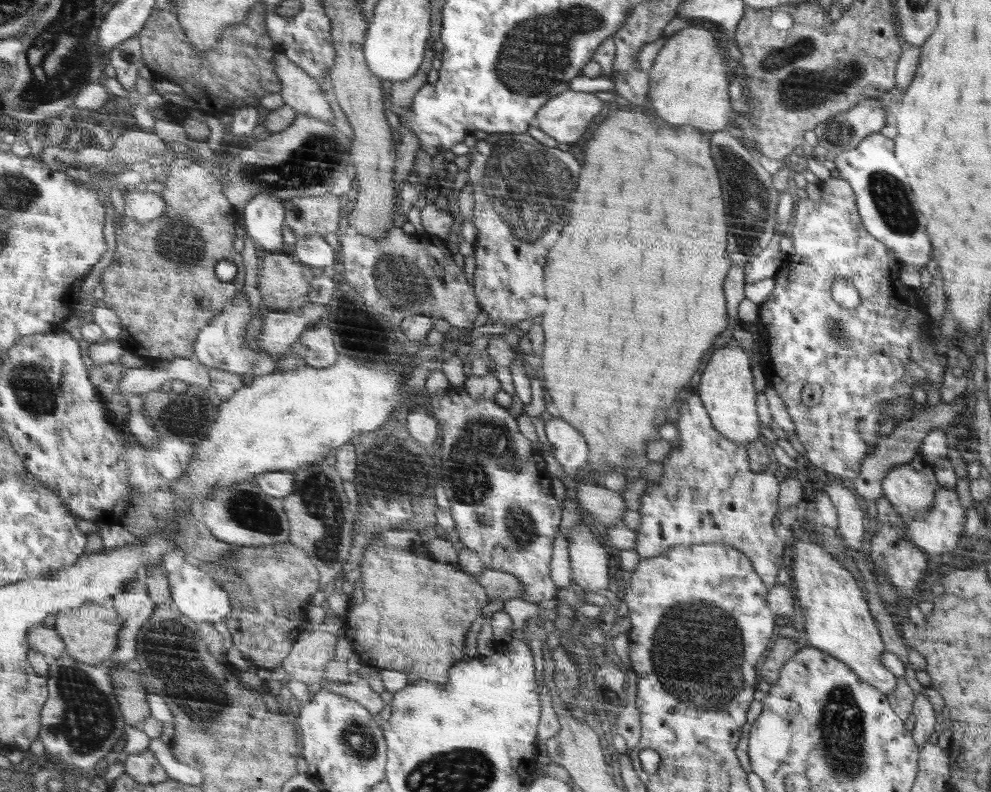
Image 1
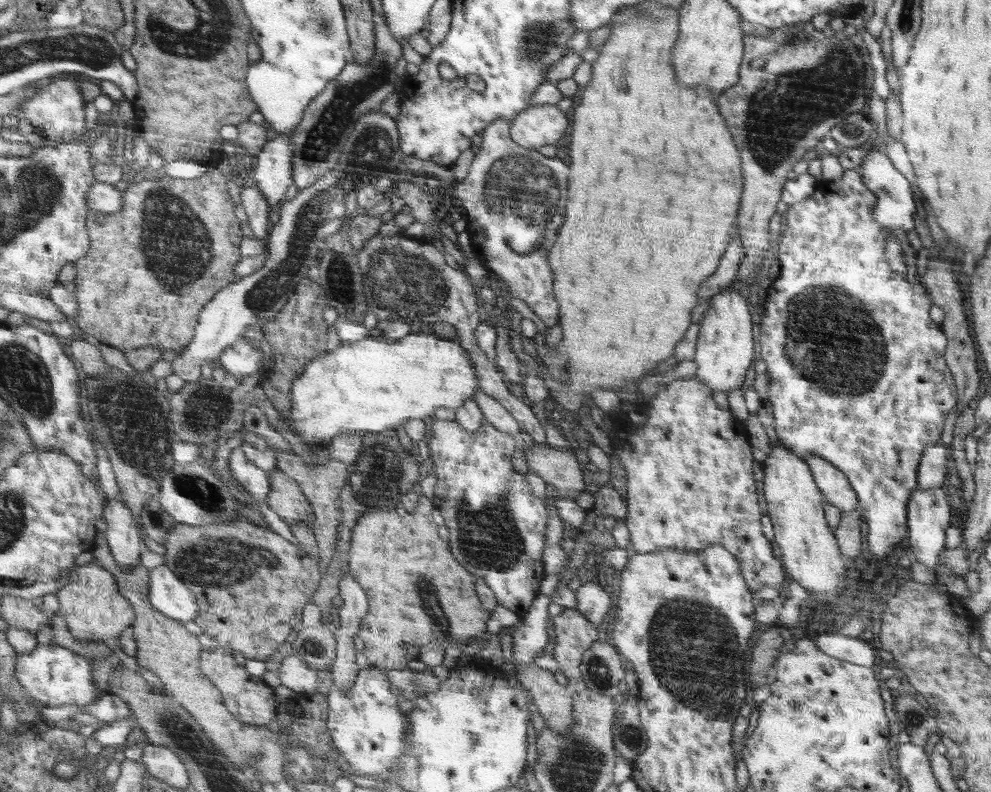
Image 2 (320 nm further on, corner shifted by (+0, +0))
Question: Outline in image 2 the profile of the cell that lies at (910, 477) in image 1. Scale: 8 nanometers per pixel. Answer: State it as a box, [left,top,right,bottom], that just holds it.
[907,486,950,568]

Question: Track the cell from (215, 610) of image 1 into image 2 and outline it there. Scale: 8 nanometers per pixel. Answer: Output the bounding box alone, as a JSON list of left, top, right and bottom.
[151,563,200,623]

